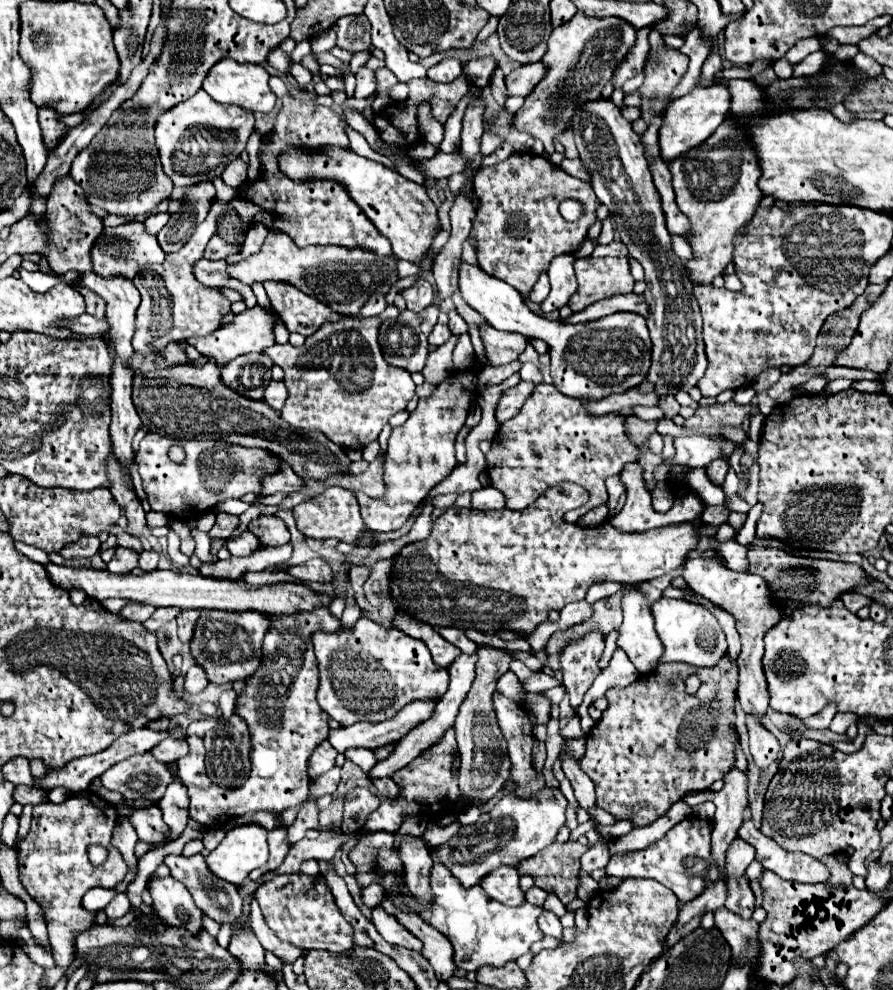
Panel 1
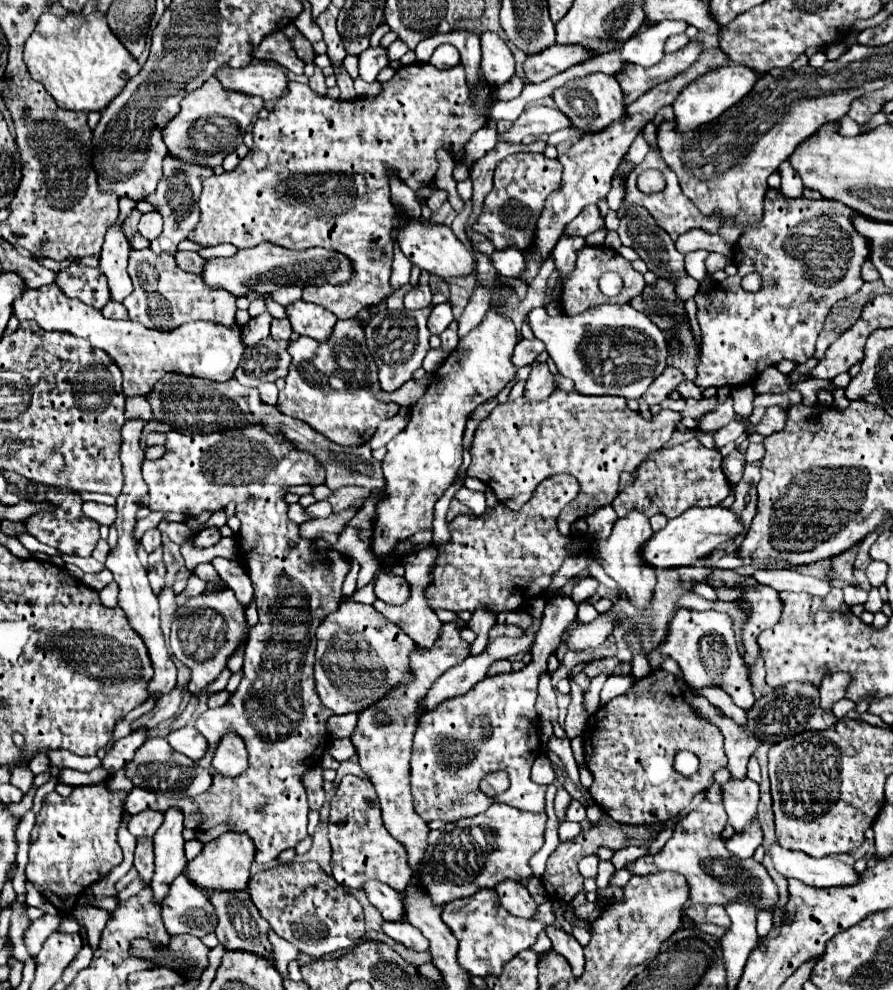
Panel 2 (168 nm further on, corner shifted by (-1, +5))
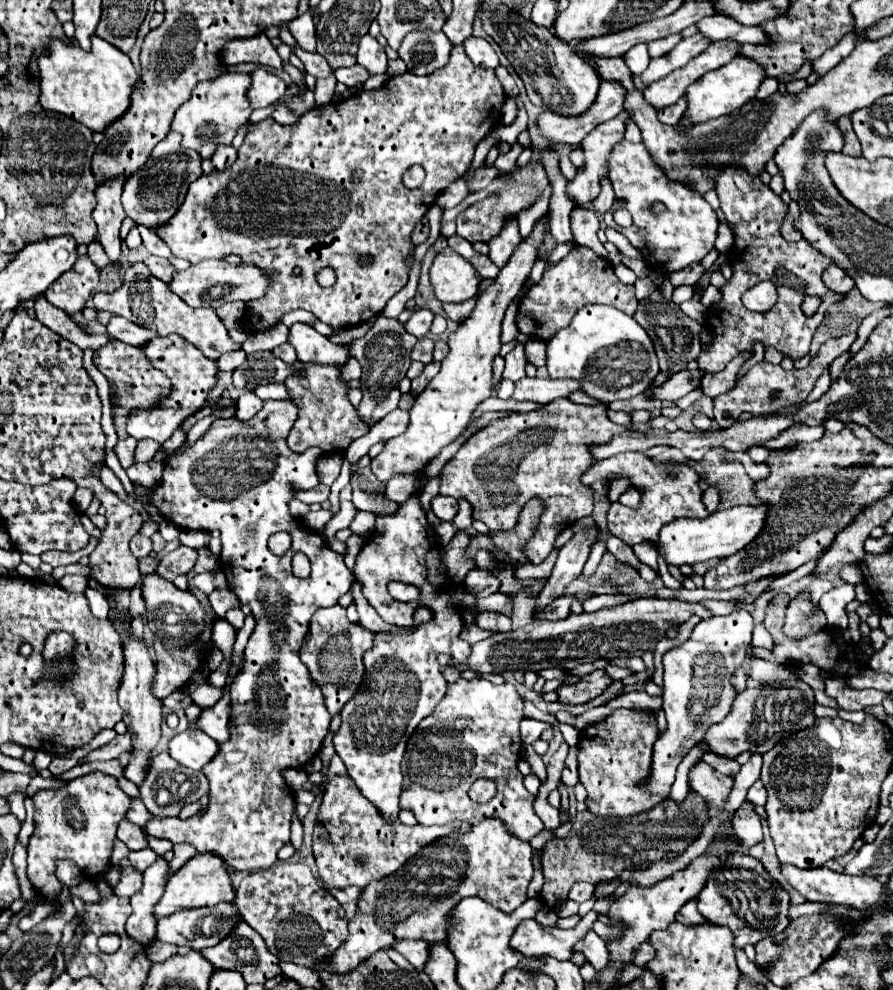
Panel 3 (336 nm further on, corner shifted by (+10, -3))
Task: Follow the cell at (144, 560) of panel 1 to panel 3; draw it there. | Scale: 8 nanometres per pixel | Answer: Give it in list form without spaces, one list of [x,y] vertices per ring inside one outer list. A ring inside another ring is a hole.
[[[137,533],[137,535],[131,539],[131,553],[133,553],[135,557],[151,555],[151,539]]]

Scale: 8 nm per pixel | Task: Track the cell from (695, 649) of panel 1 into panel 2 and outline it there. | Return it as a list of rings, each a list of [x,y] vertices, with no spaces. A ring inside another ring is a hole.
[[[684,607],[678,609],[672,621],[668,623],[668,635],[664,637],[664,641],[648,653],[650,667],[660,668],[666,657],[672,657],[680,665],[688,685],[692,685],[694,689],[706,687],[710,683],[718,683],[720,679],[722,683],[720,687],[734,699],[738,707],[750,709],[754,705],[748,671],[738,655],[732,621],[728,619],[728,615],[718,611],[690,611]]]

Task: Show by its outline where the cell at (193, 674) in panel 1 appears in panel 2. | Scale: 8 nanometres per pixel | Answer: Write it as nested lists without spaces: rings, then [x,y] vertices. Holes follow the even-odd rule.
[[[176,685],[168,695],[164,695],[164,697],[160,699],[160,703],[158,703],[150,713],[146,713],[146,715],[142,715],[138,721],[134,721],[132,729],[138,729],[138,727],[154,729],[154,727],[158,727],[162,721],[174,717],[174,713],[178,711],[178,707],[180,707],[180,703],[182,703],[182,699],[184,699],[186,693],[188,693],[188,685],[186,685],[186,687]]]

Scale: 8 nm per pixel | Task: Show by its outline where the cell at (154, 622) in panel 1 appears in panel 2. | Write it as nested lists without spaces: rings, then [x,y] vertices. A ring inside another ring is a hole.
[[[192,575],[192,577],[190,577],[190,581],[188,581],[188,585],[186,585],[186,589],[184,589],[182,593],[178,593],[178,595],[176,595],[176,605],[180,607],[180,605],[184,605],[184,603],[186,603],[186,599],[192,599],[192,597],[200,595],[200,593],[204,591],[204,587],[206,587],[206,583],[204,583],[202,579],[198,579],[196,575]]]

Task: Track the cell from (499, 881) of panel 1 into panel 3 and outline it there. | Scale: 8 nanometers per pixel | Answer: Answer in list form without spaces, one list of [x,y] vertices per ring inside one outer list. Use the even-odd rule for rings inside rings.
[[[589,911],[585,917],[581,917],[581,921],[573,929],[549,927],[547,931],[547,927],[529,919],[515,929],[509,945],[515,951],[519,951],[523,957],[549,955],[553,959],[567,961],[575,953],[575,943],[581,941],[593,929],[595,921],[597,921],[597,913]]]

